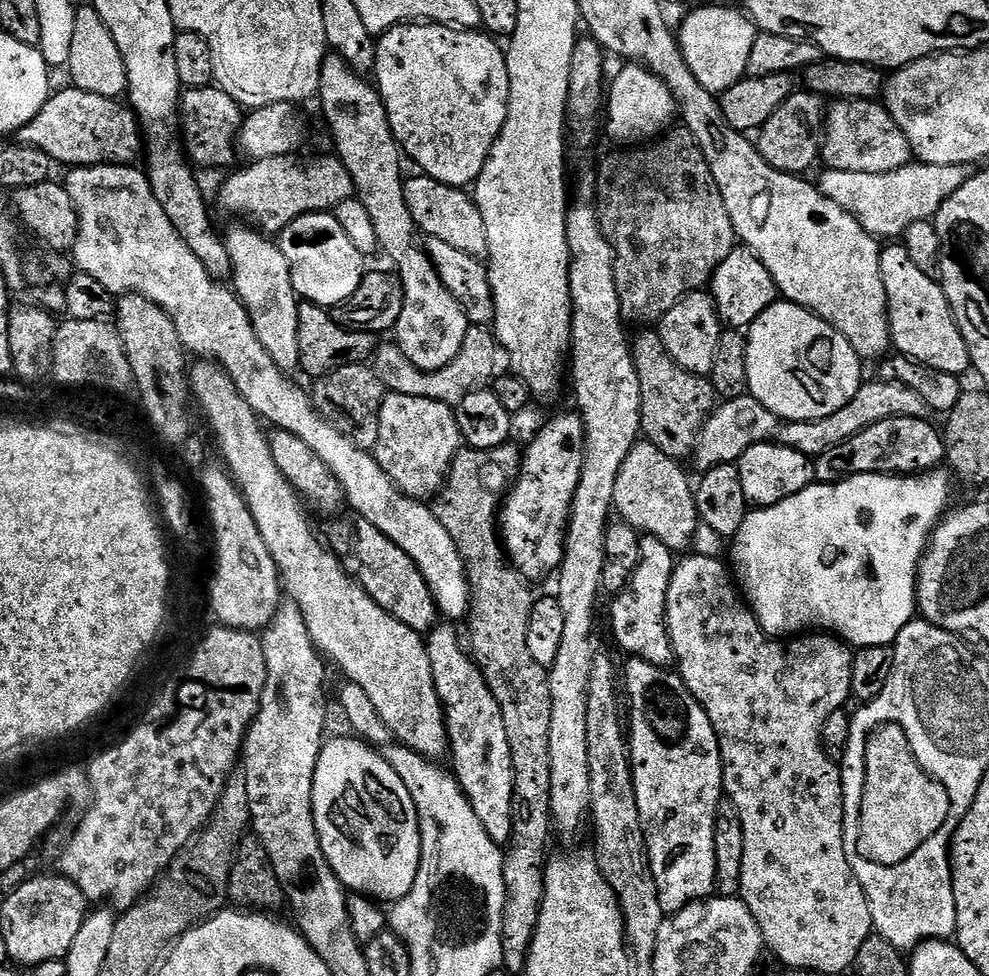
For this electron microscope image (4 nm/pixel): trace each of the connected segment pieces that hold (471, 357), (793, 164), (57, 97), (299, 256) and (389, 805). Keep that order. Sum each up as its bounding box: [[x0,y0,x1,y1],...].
[[374,324,498,406],[754,90,826,174],[18,86,146,168],[278,212,366,310],[312,736,420,902]]

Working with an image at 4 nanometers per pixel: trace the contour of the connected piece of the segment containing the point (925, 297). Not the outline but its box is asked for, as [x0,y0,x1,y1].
[880,242,972,377]

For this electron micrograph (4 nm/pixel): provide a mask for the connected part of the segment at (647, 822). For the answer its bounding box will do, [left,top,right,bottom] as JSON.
[622,658,724,914]

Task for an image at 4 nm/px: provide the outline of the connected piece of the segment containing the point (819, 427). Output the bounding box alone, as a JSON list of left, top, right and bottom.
[778,378,930,458]

